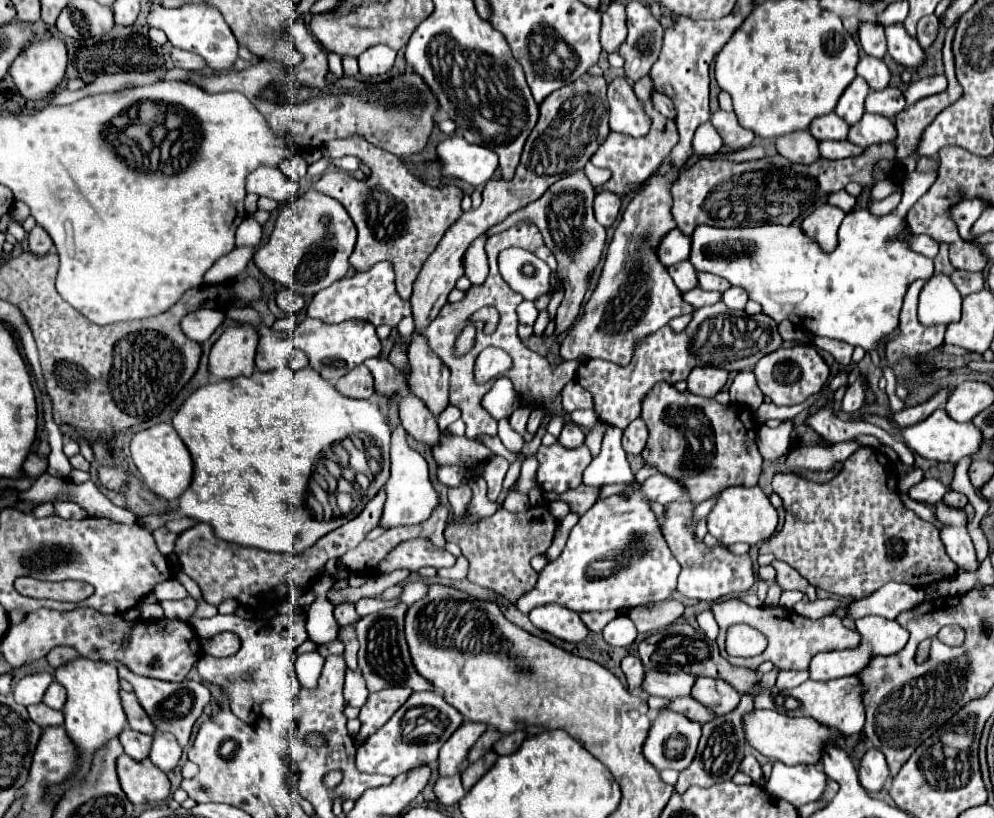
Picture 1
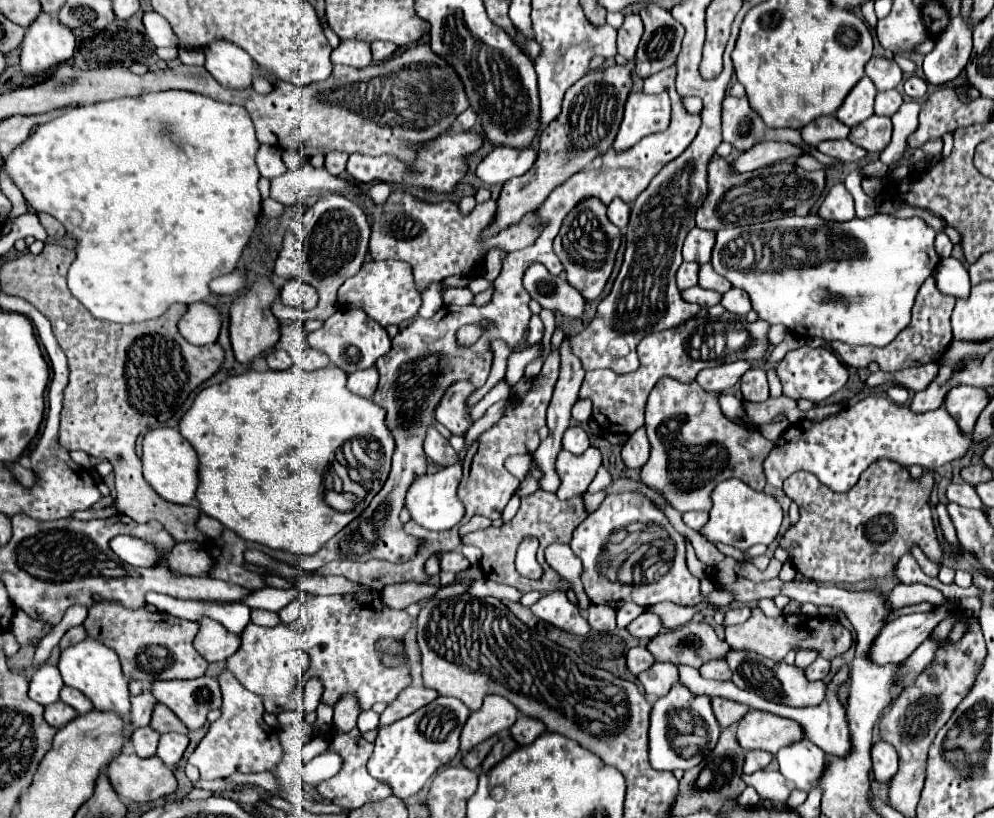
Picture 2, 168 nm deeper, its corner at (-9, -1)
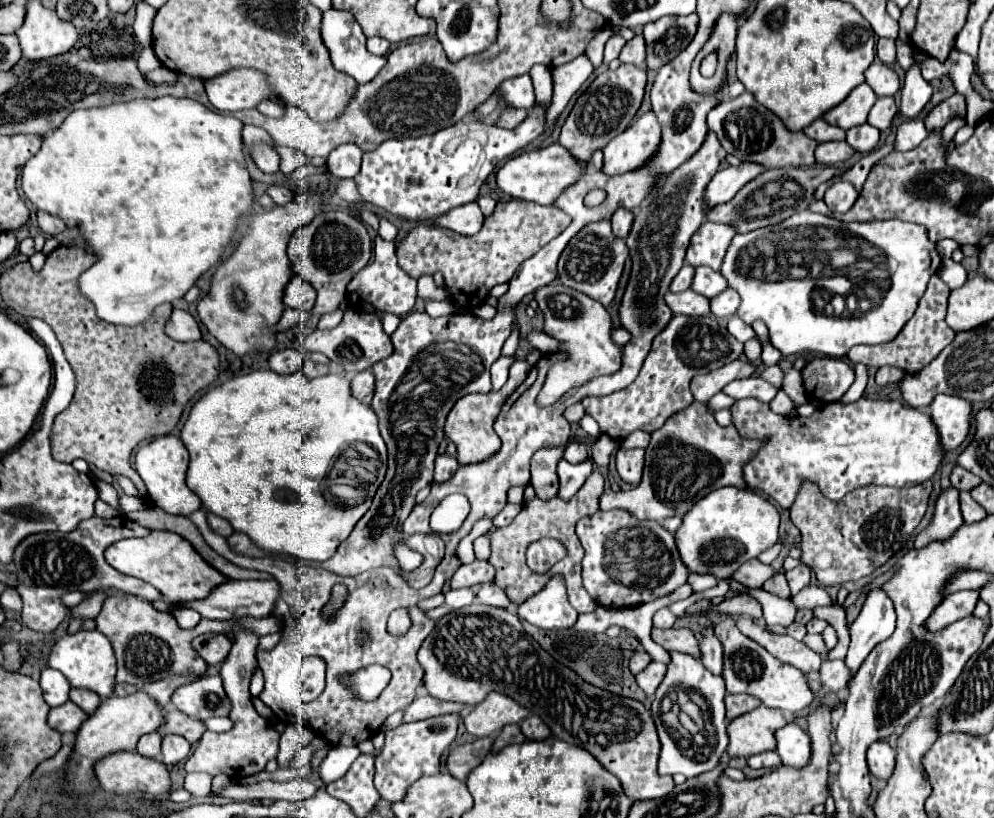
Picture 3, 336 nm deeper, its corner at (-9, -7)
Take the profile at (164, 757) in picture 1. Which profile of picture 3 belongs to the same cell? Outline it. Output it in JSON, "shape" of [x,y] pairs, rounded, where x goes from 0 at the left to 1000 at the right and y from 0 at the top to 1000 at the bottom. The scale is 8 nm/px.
{"shape":[[[166,899],[164,901],[164,913],[162,913],[162,930],[166,935],[176,935],[184,928],[188,928],[192,911],[188,908],[186,901],[182,899]]]}

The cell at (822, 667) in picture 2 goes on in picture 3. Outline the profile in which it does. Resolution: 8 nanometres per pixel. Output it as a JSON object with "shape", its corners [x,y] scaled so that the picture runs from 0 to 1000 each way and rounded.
{"shape":[[[828,808],[826,818],[822,823],[826,837],[834,845],[850,845],[852,842],[852,833],[854,833],[854,820],[850,815],[848,808]]]}

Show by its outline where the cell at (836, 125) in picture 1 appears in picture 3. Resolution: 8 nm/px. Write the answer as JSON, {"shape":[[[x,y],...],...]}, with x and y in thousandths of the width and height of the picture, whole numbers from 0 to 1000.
{"shape":[[[822,145],[818,148],[812,158],[810,158],[810,165],[820,170],[822,175],[830,175],[830,172],[848,172],[850,170],[850,160],[840,155],[840,153],[834,153],[830,145]]]}

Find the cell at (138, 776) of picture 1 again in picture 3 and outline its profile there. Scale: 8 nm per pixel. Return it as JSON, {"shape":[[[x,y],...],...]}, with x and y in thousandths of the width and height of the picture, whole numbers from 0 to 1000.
{"shape":[[[130,918],[114,921],[106,925],[106,930],[98,930],[96,945],[98,945],[102,962],[114,972],[130,974],[134,969],[144,969],[152,974],[168,974],[172,969],[172,952],[170,952],[168,938],[158,928],[146,928],[140,921],[130,921]]]}

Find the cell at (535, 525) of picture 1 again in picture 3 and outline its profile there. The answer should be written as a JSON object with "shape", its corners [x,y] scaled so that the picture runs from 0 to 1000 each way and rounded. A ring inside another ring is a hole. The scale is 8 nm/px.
{"shape":[[[599,573],[595,578],[595,583],[589,588],[589,593],[585,595],[585,600],[572,610],[570,615],[564,612],[562,608],[556,608],[552,612],[544,612],[542,608],[536,608],[534,612],[530,612],[524,622],[524,627],[516,634],[516,639],[512,644],[506,644],[506,647],[500,647],[496,652],[490,652],[492,661],[494,661],[494,681],[492,681],[492,688],[498,693],[498,705],[496,705],[496,713],[500,718],[504,718],[508,722],[508,727],[518,735],[518,737],[526,737],[530,735],[532,730],[540,727],[550,713],[552,713],[552,705],[556,703],[566,703],[568,708],[568,715],[570,715],[570,725],[572,725],[572,735],[574,740],[578,742],[578,747],[582,749],[593,749],[593,747],[599,747],[599,735],[591,727],[591,722],[587,720],[585,715],[585,683],[587,683],[587,669],[578,654],[578,642],[585,632],[591,632],[591,630],[597,630],[601,622],[603,622],[603,608],[607,605],[607,581]],[[544,656],[556,656],[556,659],[564,659],[568,671],[570,671],[570,678],[568,683],[560,686],[550,703],[538,703],[532,698],[532,693],[528,691],[528,671],[534,661],[540,661]]]}

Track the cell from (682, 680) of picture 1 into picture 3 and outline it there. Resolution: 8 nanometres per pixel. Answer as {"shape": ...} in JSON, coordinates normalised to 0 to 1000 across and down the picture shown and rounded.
{"shape":[[[655,808],[651,818],[647,818],[639,830],[641,830],[641,837],[649,845],[649,850],[657,852],[661,845],[661,837],[665,837],[665,828],[669,828],[669,813]]]}

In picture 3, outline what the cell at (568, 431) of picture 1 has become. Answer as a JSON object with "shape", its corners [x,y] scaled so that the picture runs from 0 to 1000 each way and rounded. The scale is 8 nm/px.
{"shape":[[[572,539],[572,544],[568,544],[566,561],[570,561],[572,566],[585,566],[585,564],[593,561],[593,551],[591,551],[591,546],[587,542]]]}

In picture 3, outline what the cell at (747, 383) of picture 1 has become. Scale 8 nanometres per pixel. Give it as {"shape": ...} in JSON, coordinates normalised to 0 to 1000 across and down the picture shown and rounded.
{"shape":[[[752,461],[752,463],[741,463],[737,468],[733,468],[729,476],[727,476],[731,483],[735,483],[737,488],[762,488],[762,490],[768,490],[768,493],[774,493],[782,476],[778,471],[774,471],[770,463],[766,461]]]}

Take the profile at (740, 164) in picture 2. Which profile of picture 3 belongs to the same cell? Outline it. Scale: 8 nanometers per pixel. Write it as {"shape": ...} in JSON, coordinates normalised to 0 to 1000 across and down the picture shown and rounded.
{"shape":[[[745,199],[741,204],[729,204],[725,207],[717,221],[711,226],[709,233],[709,246],[711,253],[719,253],[723,248],[729,248],[733,243],[737,243],[737,238],[756,219],[760,219],[762,214],[766,214],[770,209],[768,202],[762,199]]]}

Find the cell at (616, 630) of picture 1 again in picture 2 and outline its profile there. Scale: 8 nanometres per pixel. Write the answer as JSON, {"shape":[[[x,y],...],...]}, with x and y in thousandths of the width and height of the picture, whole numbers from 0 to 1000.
{"shape":[[[649,747],[647,752],[643,752],[643,754],[631,767],[631,771],[633,771],[635,776],[639,776],[639,779],[651,779],[651,781],[655,781],[657,776],[661,776],[665,769],[667,769],[667,762],[665,762],[663,752],[655,749],[655,747]]]}

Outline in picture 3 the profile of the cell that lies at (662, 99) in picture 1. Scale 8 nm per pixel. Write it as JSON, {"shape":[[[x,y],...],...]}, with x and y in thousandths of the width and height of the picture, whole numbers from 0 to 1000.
{"shape":[[[747,114],[741,121],[731,121],[725,128],[717,131],[711,141],[711,153],[717,163],[721,163],[727,182],[745,197],[760,197],[770,202],[772,207],[778,204],[816,204],[820,202],[820,180],[822,175],[814,170],[808,160],[796,163],[788,155],[784,143],[774,138],[768,128],[760,123],[756,114]]]}

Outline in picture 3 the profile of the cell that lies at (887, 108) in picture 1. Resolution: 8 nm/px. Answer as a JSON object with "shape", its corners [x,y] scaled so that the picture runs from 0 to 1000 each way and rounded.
{"shape":[[[884,119],[880,123],[876,138],[874,138],[874,148],[872,150],[878,153],[878,155],[882,155],[884,160],[890,160],[896,153],[900,138],[902,138],[900,121],[898,119]]]}

